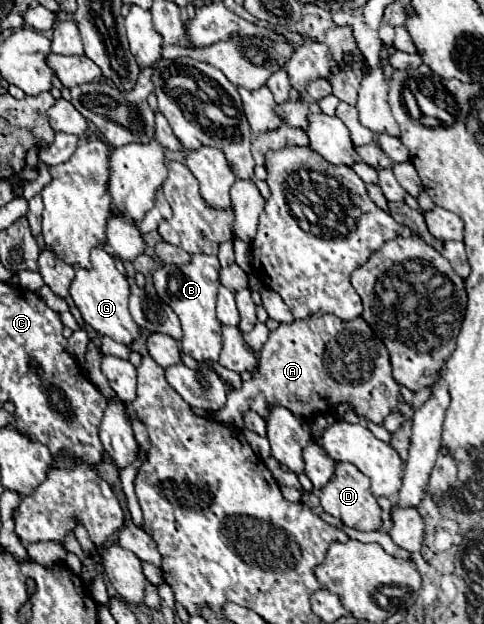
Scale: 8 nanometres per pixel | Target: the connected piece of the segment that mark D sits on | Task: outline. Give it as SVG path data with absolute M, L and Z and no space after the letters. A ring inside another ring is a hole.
M337 463L335 477L319 491L319 499L321 507L331 515L341 517L347 527L355 527L359 531L377 531L381 525L383 511L369 489L369 479L351 463Z

